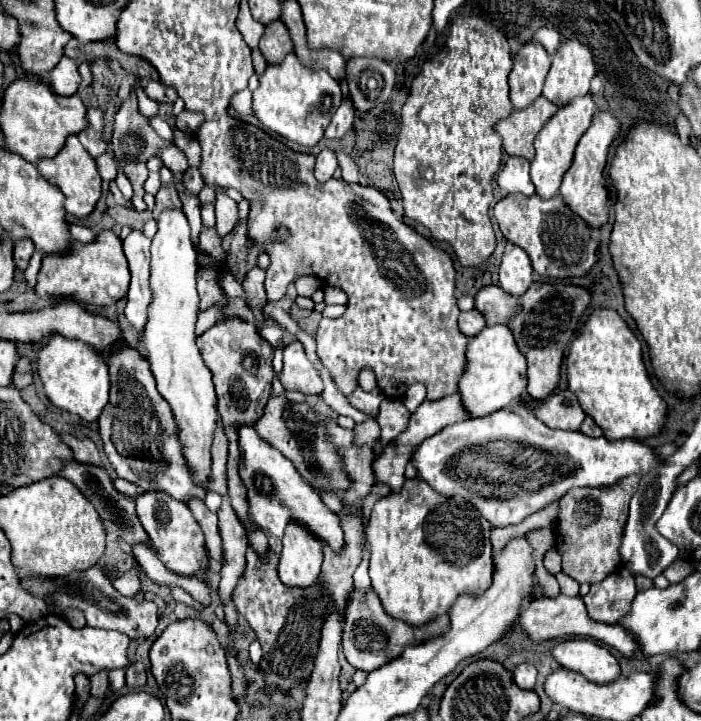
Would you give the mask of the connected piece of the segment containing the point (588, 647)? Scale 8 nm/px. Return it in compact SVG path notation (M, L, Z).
M564 640L552 650L552 656L560 666L586 676L590 682L608 684L622 676L620 664L608 652L608 648L592 640Z

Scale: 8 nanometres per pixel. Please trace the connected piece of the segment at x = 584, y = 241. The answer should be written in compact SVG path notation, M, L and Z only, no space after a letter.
M508 194L494 206L494 216L506 240L526 250L542 278L584 276L596 262L598 244L592 240L592 230L562 202L562 196L542 200L538 194Z

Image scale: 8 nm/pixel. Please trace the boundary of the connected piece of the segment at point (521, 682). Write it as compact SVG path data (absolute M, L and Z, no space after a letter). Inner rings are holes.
M518 664L512 672L514 676L514 682L520 686L520 688L526 688L526 690L532 690L534 684L536 684L536 668L532 664Z

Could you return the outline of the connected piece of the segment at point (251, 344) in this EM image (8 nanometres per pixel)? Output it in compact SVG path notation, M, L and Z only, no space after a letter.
M238 316L218 320L202 336L198 336L198 348L200 348L200 354L206 362L206 366L210 368L210 372L214 376L214 386L216 386L216 394L218 394L218 410L222 416L224 434L230 444L228 464L226 464L228 500L230 500L230 506L236 510L238 518L244 520L244 518L248 518L248 508L246 508L246 490L238 476L238 460L240 460L238 428L242 424L254 424L260 418L262 408L272 394L274 348L258 334L258 328L254 324L248 324L246 320L242 320Z

